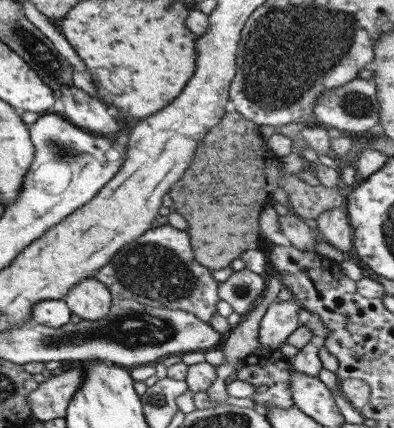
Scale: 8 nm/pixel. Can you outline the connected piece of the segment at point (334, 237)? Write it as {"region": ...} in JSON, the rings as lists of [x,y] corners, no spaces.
{"region":[[[339,208],[320,213],[313,222],[330,245],[336,247],[346,256],[353,248],[352,226],[347,213]]]}

